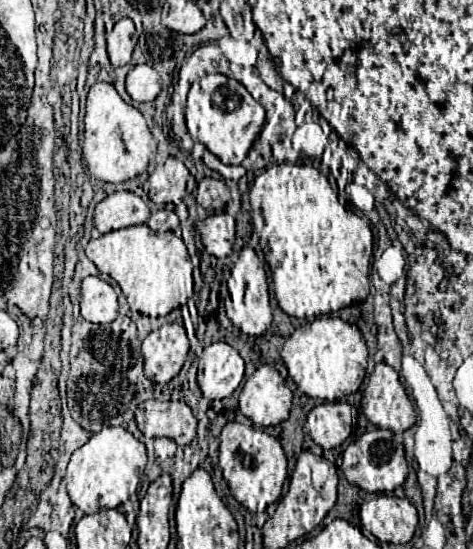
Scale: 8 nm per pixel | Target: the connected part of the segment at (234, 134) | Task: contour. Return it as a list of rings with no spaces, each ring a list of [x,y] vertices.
[[[207,74],[199,78],[199,86],[191,86],[185,106],[187,129],[193,140],[205,144],[221,162],[225,164],[241,164],[265,122],[265,108],[249,98],[245,86],[237,80],[231,80],[223,74]]]

